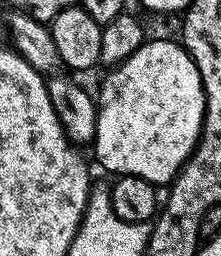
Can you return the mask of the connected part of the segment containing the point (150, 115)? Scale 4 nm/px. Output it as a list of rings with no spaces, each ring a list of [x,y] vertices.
[[[146,40],[127,60],[108,70],[101,94],[96,94],[97,135],[91,150],[97,161],[112,175],[135,175],[153,185],[165,187],[180,173],[197,148],[201,126],[205,124],[205,92],[199,71],[184,44],[173,41]]]

